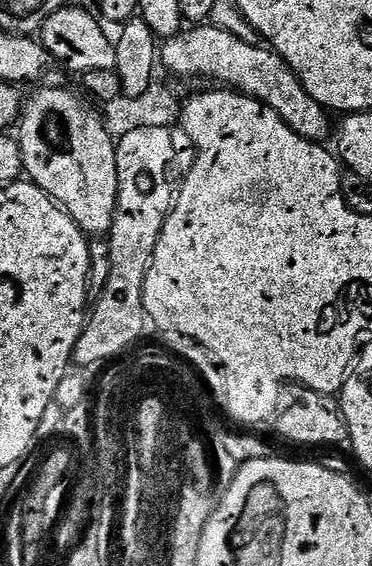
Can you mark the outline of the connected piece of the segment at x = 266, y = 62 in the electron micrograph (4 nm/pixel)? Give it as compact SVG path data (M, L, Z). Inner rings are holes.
M197 24L186 29L184 33L164 39L159 50L159 58L164 69L166 66L171 73L178 74L181 78L210 78L213 81L210 83L220 83L222 87L245 94L247 97L263 103L267 108L271 108L271 112L275 112L275 116L279 116L279 120L283 120L283 124L287 124L287 128L291 128L291 132L303 136L309 142L324 143L326 141L324 138L328 134L330 137L331 134L331 126L329 130L330 115L324 106L319 105L313 99L311 92L307 92L307 88L303 88L303 84L293 75L293 70L287 64L287 60L283 60L283 56L279 56L277 51L268 45L252 46L251 43L244 42L239 35L232 34L229 30L220 30L219 27L213 25Z

